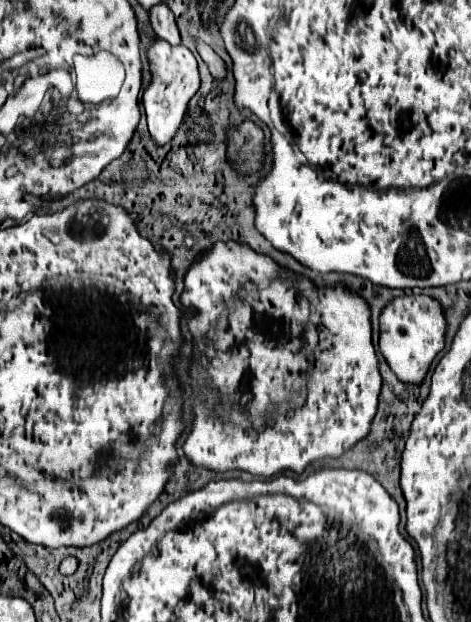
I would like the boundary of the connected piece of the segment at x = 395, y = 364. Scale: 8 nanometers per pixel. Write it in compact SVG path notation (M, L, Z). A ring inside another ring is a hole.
M425 294L399 296L379 316L379 350L399 382L421 386L433 358L445 348L445 332L447 316L439 300Z

